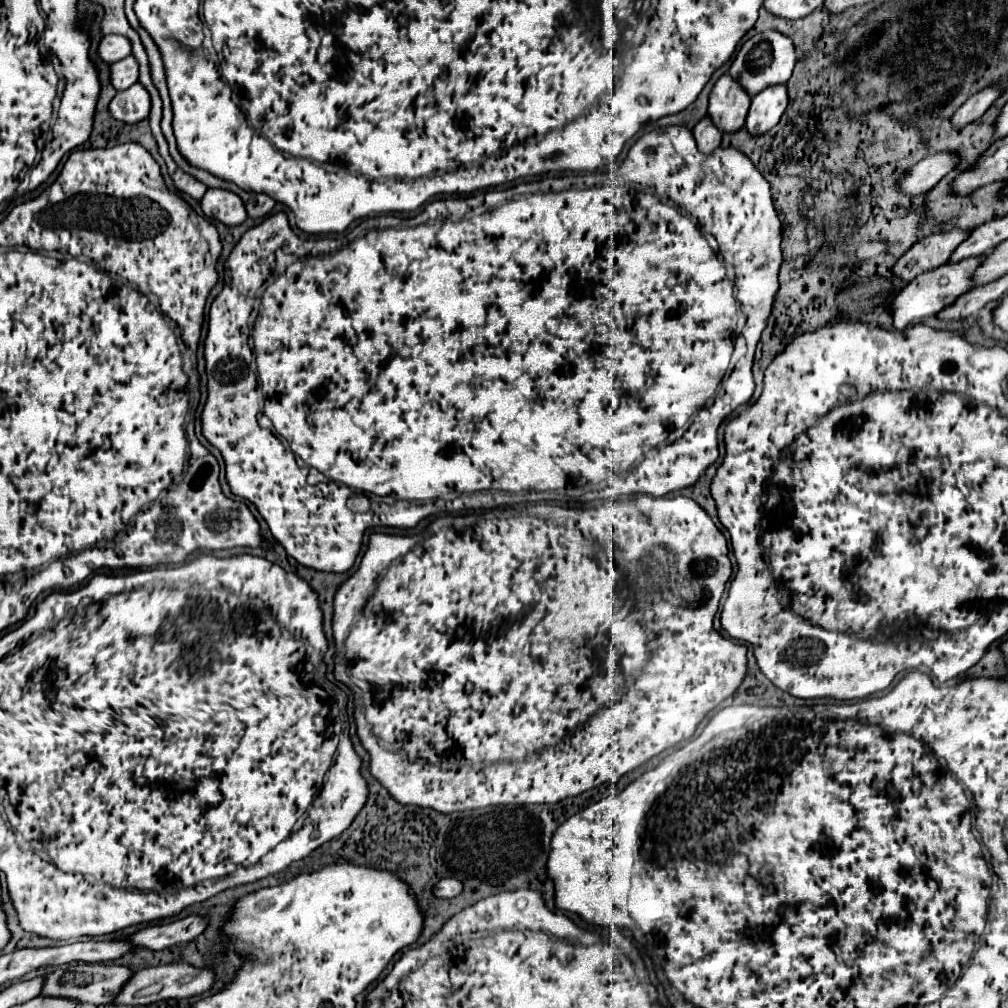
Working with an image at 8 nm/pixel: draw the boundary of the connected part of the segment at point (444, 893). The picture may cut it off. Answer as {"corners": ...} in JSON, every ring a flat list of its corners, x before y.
{"corners":[[450,877,450,879,442,879,442,881,436,885,434,895,436,895,436,897,456,897,456,895,462,893,462,889,464,889,462,881]]}

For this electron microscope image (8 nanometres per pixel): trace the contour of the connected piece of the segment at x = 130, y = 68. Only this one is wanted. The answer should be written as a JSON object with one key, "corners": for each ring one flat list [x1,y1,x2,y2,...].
{"corners":[[124,57,110,65,110,83,116,91,128,89,138,81,138,63,134,57]]}

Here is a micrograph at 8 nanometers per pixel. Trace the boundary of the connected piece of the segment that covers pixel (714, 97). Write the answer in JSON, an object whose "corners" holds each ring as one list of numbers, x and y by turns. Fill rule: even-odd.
{"corners":[[728,73,722,75,712,93,708,105,708,117,724,133,734,133,744,127,750,107,750,95]]}

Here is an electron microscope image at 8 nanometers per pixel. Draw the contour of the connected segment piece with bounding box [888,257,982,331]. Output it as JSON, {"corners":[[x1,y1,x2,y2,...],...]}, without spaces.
{"corners":[[970,257,970,259,964,259,956,265,942,265,938,269,932,269,916,279,912,279,906,287,902,287,890,301,888,309,890,309,890,315,892,315,892,325,894,329,902,331,908,323,916,321,916,319,924,319,928,315,936,315,938,311,942,311,944,307,948,307,952,301,956,301,958,295,970,291,974,285,972,285,972,271,980,265,982,257]]}

